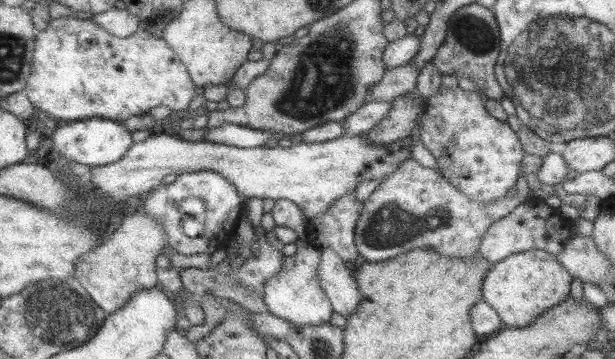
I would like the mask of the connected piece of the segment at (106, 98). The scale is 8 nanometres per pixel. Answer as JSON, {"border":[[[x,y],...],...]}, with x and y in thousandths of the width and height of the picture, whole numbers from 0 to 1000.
{"border":[[[115,47],[81,50],[73,81],[62,86],[50,198],[37,245],[49,290],[93,334],[133,334],[137,329],[172,329],[202,337],[211,323],[237,318],[250,295],[270,295],[276,306],[302,306],[317,267],[317,234],[309,223],[293,162],[263,106],[241,89],[218,89],[205,106],[176,95],[148,53]]]}

